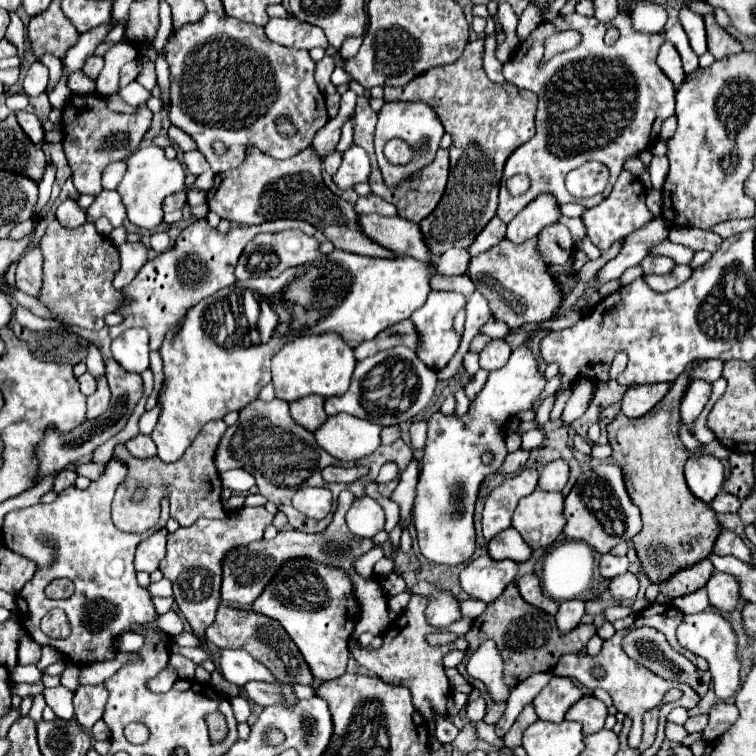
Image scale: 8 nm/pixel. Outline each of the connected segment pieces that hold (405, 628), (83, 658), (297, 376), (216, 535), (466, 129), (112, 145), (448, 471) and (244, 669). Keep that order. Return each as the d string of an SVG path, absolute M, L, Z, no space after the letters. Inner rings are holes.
M412 596L408 602L408 612L404 612L404 616L398 616L394 622L390 622L390 626L386 628L386 632L382 634L382 646L376 650L368 650L362 648L360 642L352 642L350 644L350 654L354 656L354 660L364 666L366 670L370 670L372 674L376 674L380 680L390 682L390 684L402 684L406 688L410 688L412 698L414 698L414 708L428 720L428 722L436 722L440 716L446 716L446 704L451 694L450 684L442 666L442 658L453 650L468 650L468 642L464 638L464 634L470 630L472 620L470 618L460 618L456 622L450 624L450 632L456 632L460 638L450 644L450 646L428 646L424 636L428 632L436 632L440 628L434 628L432 624L428 624L426 620L426 606L428 600L424 596Z
M110 460L104 474L98 480L92 480L86 490L76 486L66 488L50 504L36 504L6 514L4 518L4 546L20 556L28 556L36 564L36 576L24 584L22 592L16 598L22 626L28 630L34 642L48 644L62 656L66 656L76 666L88 666L94 662L108 662L116 658L116 640L122 634L132 632L132 626L144 626L158 618L152 598L146 588L140 588L134 572L134 552L140 540L148 538L155 531L166 526L170 518L168 496L162 498L162 514L156 526L140 534L128 534L118 530L110 518L110 504L118 484L126 478L126 464ZM54 534L58 544L58 558L50 564L50 550L44 548L40 536ZM54 578L70 578L74 582L74 594L68 600L48 600L44 588ZM52 608L62 608L72 624L72 632L64 640L52 640L42 634L40 620Z
M338 334L300 336L288 342L272 358L272 384L276 388L276 396L286 402L294 402L310 394L330 398L330 396L344 394L348 390L354 364L356 360L354 360L352 348Z
M242 506L238 514L228 514L224 520L200 518L196 524L188 528L178 528L176 532L168 534L166 558L164 562L160 562L160 570L164 578L172 582L178 610L192 626L192 632L198 636L200 646L208 646L204 630L214 622L216 608L220 604L220 582L222 582L220 564L224 554L230 552L234 546L240 544L244 546L254 540L260 540L264 528L272 522L272 518L274 516L264 506L258 508Z
M484 38L470 42L454 64L432 68L400 88L384 88L384 100L422 100L438 114L452 136L450 178L440 204L420 222L420 232L432 254L446 248L470 248L474 238L492 220L498 206L498 190L508 156L534 136L536 94L512 84L494 84L482 68Z
M100 94L72 96L62 112L64 152L72 168L72 180L80 194L98 196L102 192L102 170L116 160L126 160L138 150L140 140L152 124L152 112L142 104L136 114L114 114L106 108Z
M530 338L516 350L504 368L494 370L470 404L464 416L446 416L434 412L428 420L428 440L422 456L422 470L416 484L416 498L412 504L414 528L420 552L426 560L436 564L458 566L468 562L474 554L474 504L482 480L498 472L508 454L506 450L506 422L522 410L530 410L540 398L546 378L538 368L538 358L530 348ZM484 450L494 452L492 466L484 466L480 456Z
M222 648L222 650L218 650L218 662L220 662L220 670L228 682L236 682L236 684L244 684L250 680L276 682L276 678L270 674L270 670L264 668L260 662L256 662L244 650Z

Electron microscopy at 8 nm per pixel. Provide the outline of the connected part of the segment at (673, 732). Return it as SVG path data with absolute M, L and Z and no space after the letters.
M667 722L665 726L665 737L669 741L682 743L682 740L688 735L688 732L681 725Z

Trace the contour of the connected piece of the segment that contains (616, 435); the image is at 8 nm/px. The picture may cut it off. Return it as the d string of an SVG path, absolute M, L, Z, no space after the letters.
M688 374L678 376L670 392L642 418L624 418L618 414L614 422L608 424L608 440L612 446L612 458L622 468L624 484L630 500L640 508L642 530L632 538L634 550L642 562L646 578L654 584L668 580L680 572L680 568L690 568L700 560L708 558L722 524L710 504L704 504L692 496L686 478L684 464L688 460L686 448L678 438L680 422L680 398L688 386Z

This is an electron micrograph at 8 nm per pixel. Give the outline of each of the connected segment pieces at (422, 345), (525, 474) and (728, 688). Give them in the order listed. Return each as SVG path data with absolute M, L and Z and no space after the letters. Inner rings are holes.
M432 290L430 296L428 296L428 300L426 300L426 304L424 304L418 312L414 312L414 314L410 316L410 320L414 322L416 332L418 332L418 348L416 348L418 358L420 358L428 368L432 368L432 370L438 372L438 370L442 370L442 368L452 360L452 356L456 354L462 336L454 330L454 318L456 318L456 314L458 314L464 306L466 306L466 298L464 298L462 294L458 294L458 292L436 292L436 290Z
M526 468L522 470L522 474L504 480L488 494L482 516L482 528L486 540L492 540L496 534L500 534L510 526L510 518L518 500L532 494L536 490L536 484L538 484L538 470Z
M712 610L698 612L698 614L686 614L676 630L676 638L682 648L694 652L696 656L706 658L706 662L710 664L714 692L720 700L728 700L730 696L734 696L738 692L740 662L736 656L736 634L734 634L732 626L722 618L722 614L712 612Z

